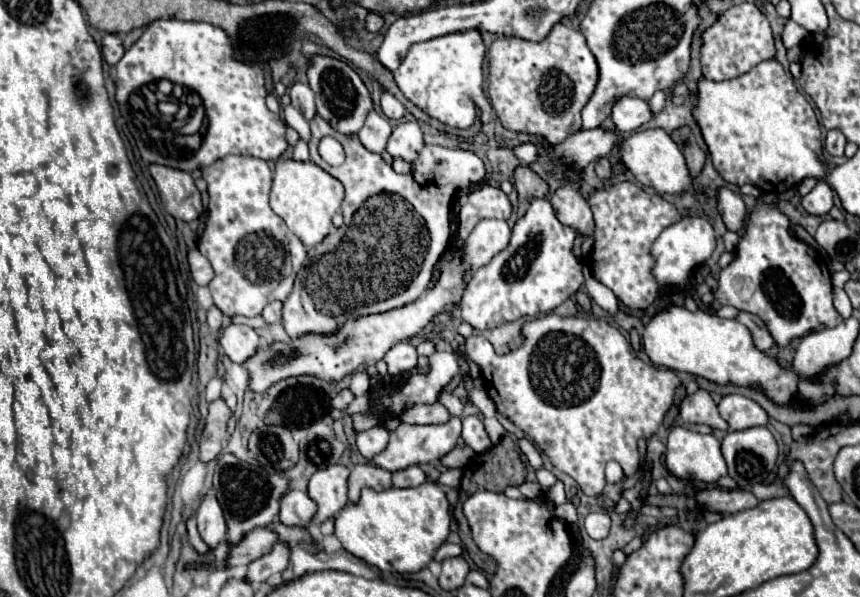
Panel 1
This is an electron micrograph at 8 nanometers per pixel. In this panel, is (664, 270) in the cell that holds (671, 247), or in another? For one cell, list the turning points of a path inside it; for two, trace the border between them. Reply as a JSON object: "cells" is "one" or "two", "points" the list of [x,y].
{"cells":"one","points":[[663,259]]}

